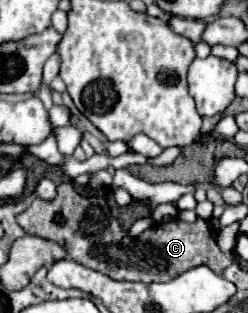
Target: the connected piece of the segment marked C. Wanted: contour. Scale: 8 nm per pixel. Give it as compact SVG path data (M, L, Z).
M64 182L56 188L54 200L36 198L32 206L16 220L26 234L58 242L74 262L98 270L114 280L146 284L168 282L200 264L208 266L216 274L222 274L232 264L232 260L218 248L214 230L206 220L198 218L196 222L188 224L174 218L162 224L154 224L140 236L130 238L118 220L110 214L110 208L102 196L82 196L70 182Z

